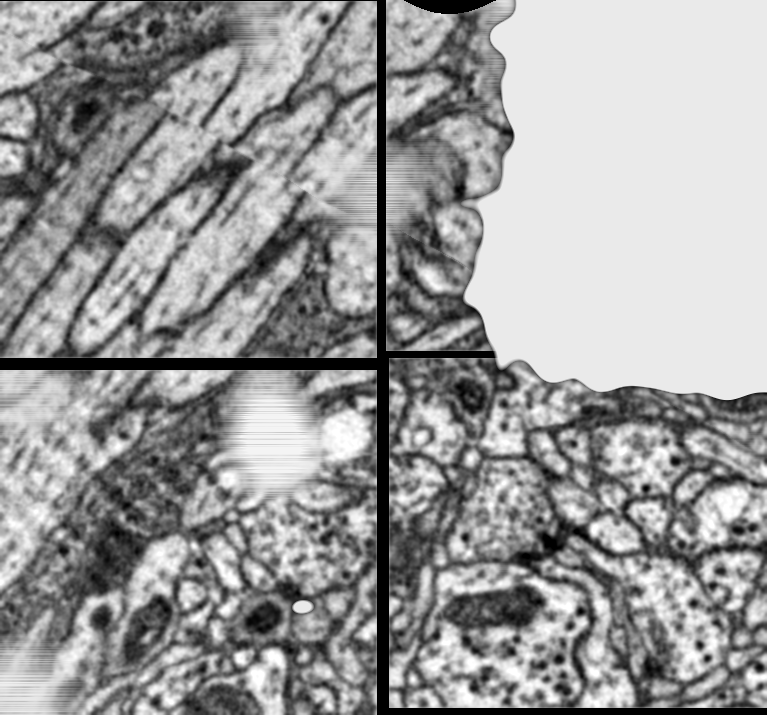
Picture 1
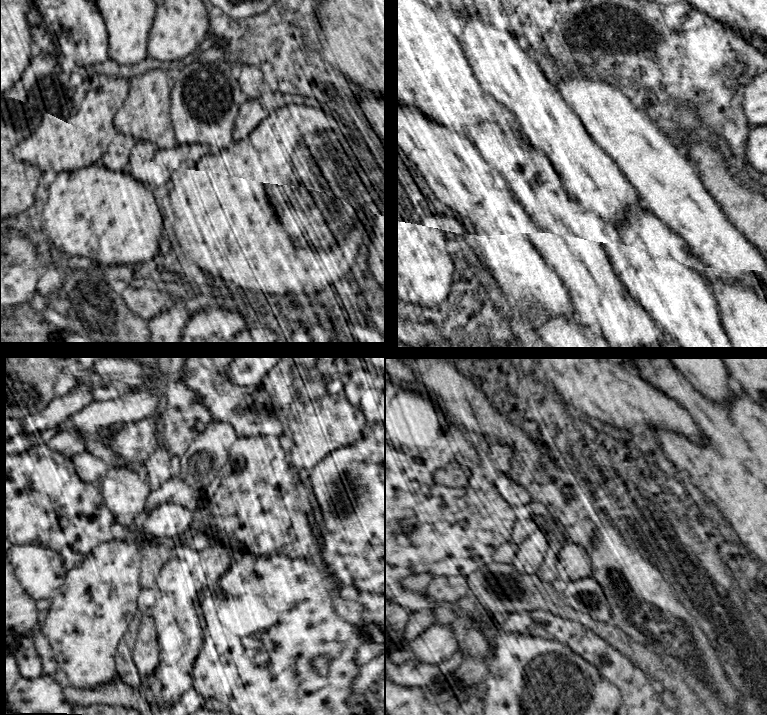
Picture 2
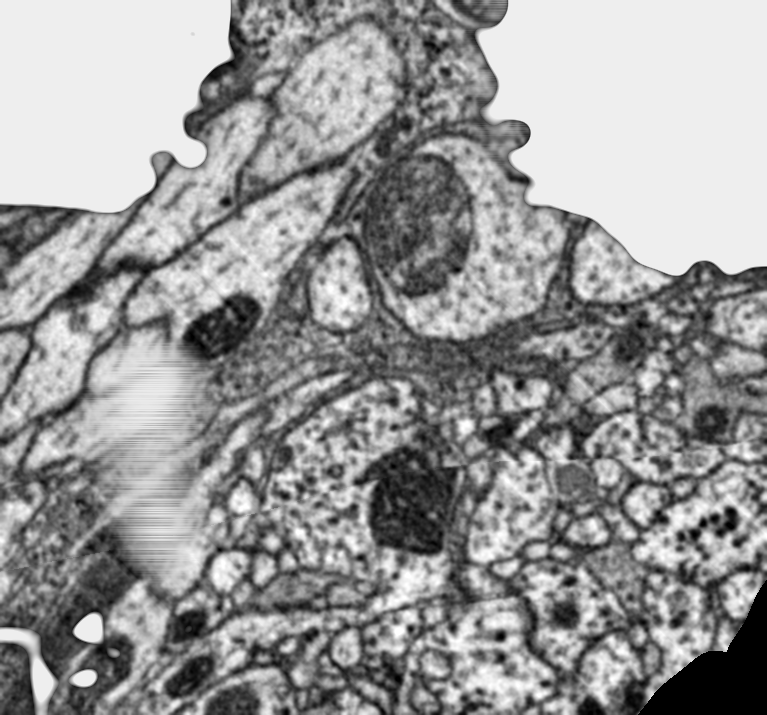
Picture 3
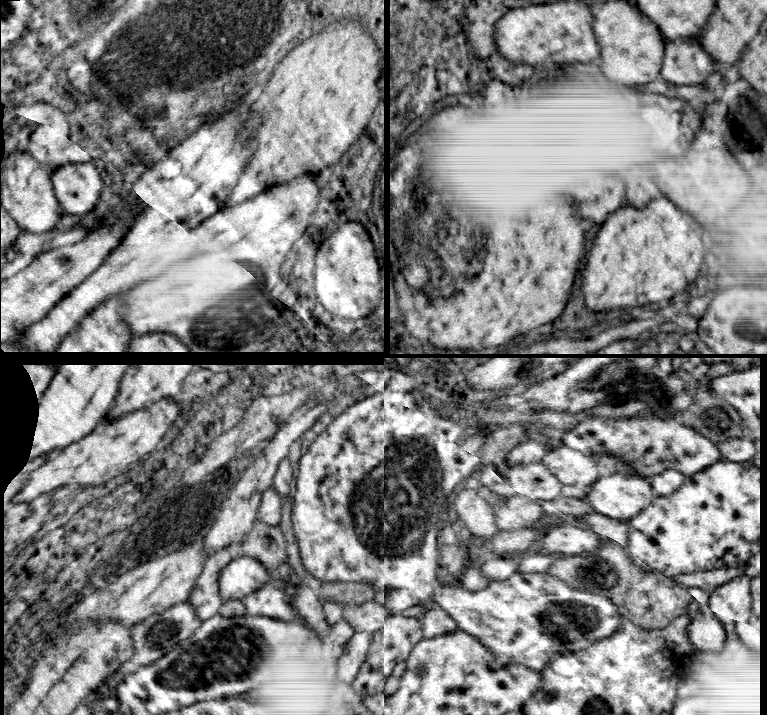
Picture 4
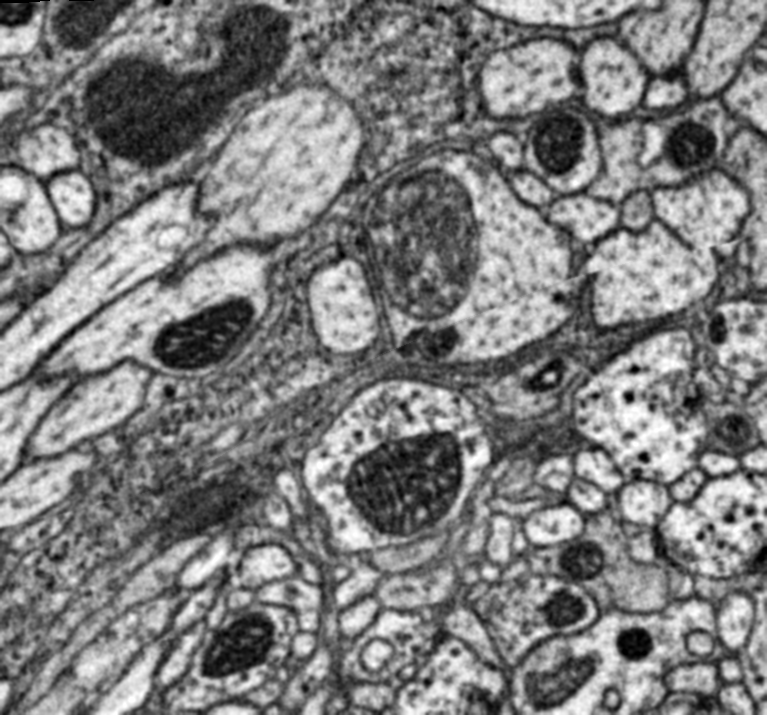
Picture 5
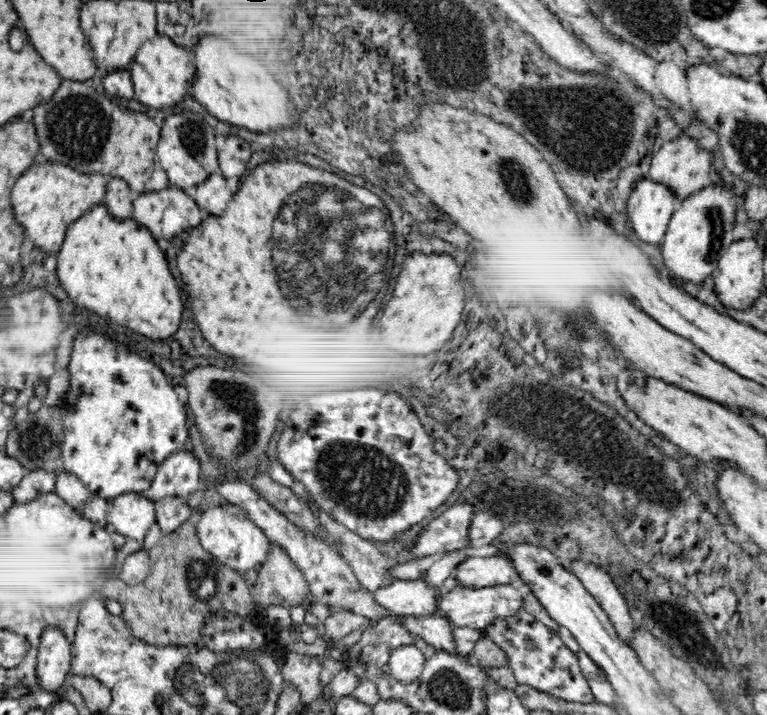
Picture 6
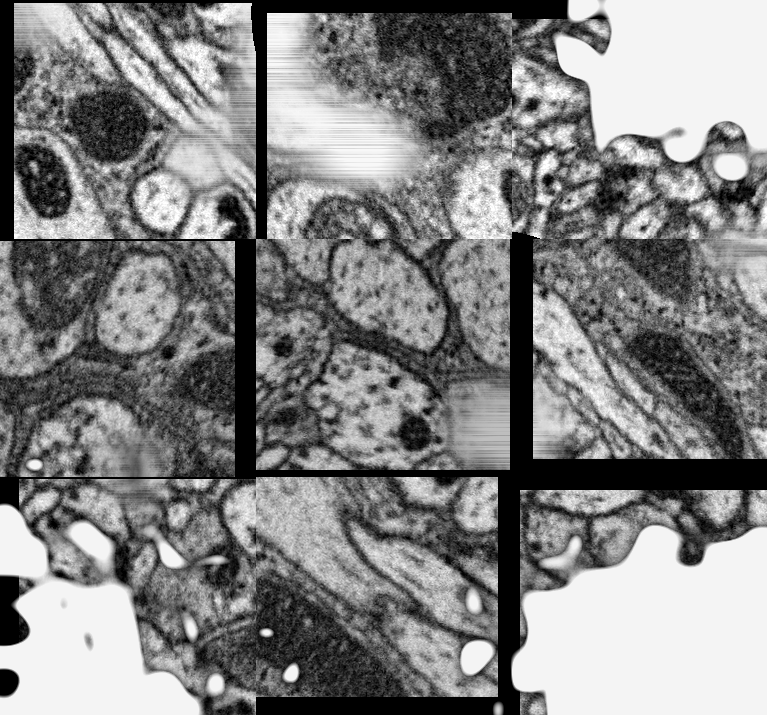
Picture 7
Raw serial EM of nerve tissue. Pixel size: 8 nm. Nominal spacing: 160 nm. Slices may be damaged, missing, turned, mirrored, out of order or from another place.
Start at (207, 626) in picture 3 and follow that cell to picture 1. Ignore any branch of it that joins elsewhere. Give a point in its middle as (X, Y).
(193, 624)

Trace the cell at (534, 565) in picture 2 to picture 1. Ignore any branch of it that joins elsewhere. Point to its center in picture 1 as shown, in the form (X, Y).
(226, 561)

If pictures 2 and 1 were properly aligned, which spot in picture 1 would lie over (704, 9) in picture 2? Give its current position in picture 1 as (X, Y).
(71, 19)

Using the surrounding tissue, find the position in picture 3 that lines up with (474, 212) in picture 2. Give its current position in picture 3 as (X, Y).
(310, 223)

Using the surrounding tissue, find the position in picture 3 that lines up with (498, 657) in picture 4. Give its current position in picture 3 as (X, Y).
(502, 655)

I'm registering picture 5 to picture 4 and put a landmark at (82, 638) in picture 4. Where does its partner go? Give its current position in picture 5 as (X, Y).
(107, 653)

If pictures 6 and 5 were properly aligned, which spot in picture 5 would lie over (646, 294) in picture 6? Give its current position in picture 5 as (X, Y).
(100, 292)

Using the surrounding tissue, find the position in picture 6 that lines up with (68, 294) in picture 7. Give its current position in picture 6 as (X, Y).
(343, 314)

